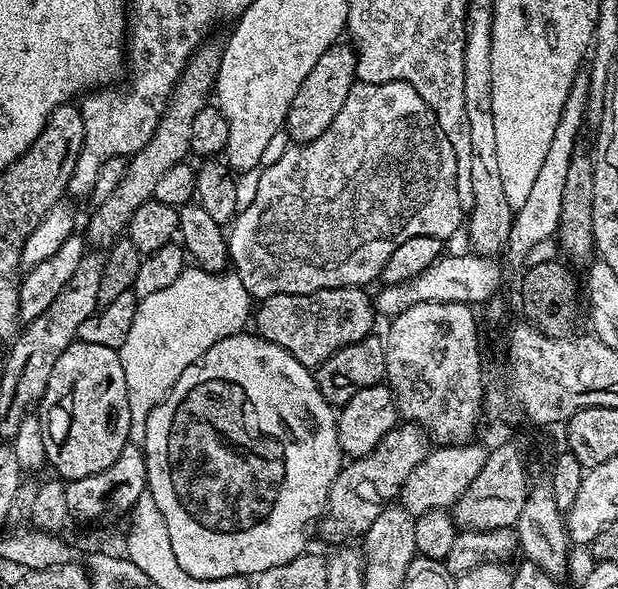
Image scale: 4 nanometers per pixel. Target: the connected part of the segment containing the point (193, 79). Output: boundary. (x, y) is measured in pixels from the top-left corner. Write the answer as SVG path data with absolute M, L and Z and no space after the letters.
M209 41L198 47L196 54L189 59L185 72L173 86L173 95L169 98L169 105L165 108L151 141L147 141L147 145L143 145L143 149L139 149L128 160L125 176L123 181L119 181L119 185L115 185L115 193L111 193L107 201L92 208L94 211L89 219L89 228L83 231L84 238L90 244L112 245L122 238L126 234L135 209L139 209L139 205L153 198L155 185L163 181L163 173L167 173L171 165L179 165L190 158L191 125L195 122L195 113L203 110L214 94L221 53L222 48Z

